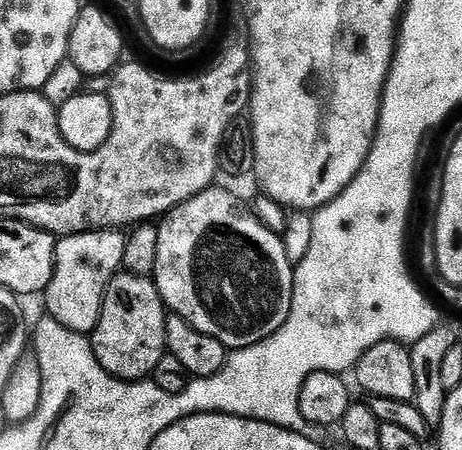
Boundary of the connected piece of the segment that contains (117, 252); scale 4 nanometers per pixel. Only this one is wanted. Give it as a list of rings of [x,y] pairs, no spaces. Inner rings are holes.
[[[103,230],[101,232],[92,232],[92,242],[90,242],[90,238],[82,238],[82,232],[80,234],[76,234],[75,236],[63,236],[61,239],[57,241],[55,246],[55,258],[54,258],[54,273],[52,274],[52,282],[46,287],[46,291],[44,293],[44,299],[46,299],[46,308],[48,311],[49,319],[55,320],[56,322],[60,322],[66,327],[68,330],[72,330],[73,332],[81,332],[83,334],[93,333],[94,327],[100,322],[100,318],[102,317],[102,303],[104,302],[104,298],[106,297],[106,291],[108,290],[108,286],[111,282],[113,282],[114,277],[119,275],[120,269],[122,268],[122,259],[125,256],[125,250],[127,246],[127,237],[123,233],[118,230]],[[90,254],[92,254],[92,288],[90,288],[90,270],[86,270],[88,266],[90,266]],[[86,280],[86,306],[80,306],[80,302],[84,302],[82,298],[82,294],[80,292],[76,292],[78,288],[80,288],[80,282],[84,282]]]

